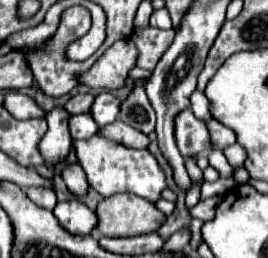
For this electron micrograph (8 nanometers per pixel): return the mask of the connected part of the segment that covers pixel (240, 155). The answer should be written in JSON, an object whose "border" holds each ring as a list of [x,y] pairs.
{"border":[[[238,143],[226,147],[223,152],[233,169],[244,166],[243,164],[247,158],[247,154],[245,149]]]}

